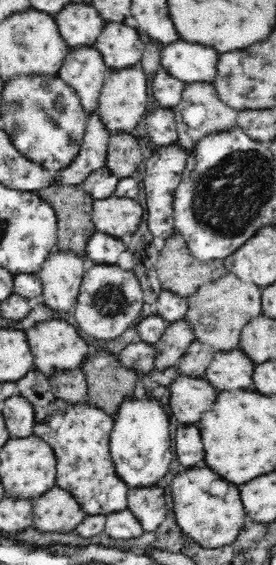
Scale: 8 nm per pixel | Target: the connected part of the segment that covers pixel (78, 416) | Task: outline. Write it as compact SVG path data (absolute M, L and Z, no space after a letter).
M35 367L27 372L25 377L18 379L16 384L19 388L18 395L29 402L33 410L33 420L35 420L33 436L47 443L57 457L57 483L55 485L63 491L71 491L71 495L77 499L81 511L86 516L103 515L107 517L127 509L128 501L127 495L125 495L127 485L123 485L123 481L119 481L119 477L113 471L114 464L110 457L111 434L115 418L89 404L73 405L59 399L52 390L50 378Z

